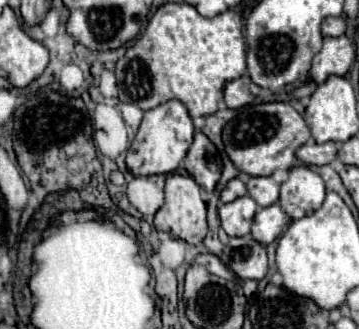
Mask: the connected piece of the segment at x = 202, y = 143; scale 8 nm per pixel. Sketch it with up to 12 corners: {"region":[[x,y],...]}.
{"region":[[203,132],[183,160],[203,190],[221,176],[217,148]]}

